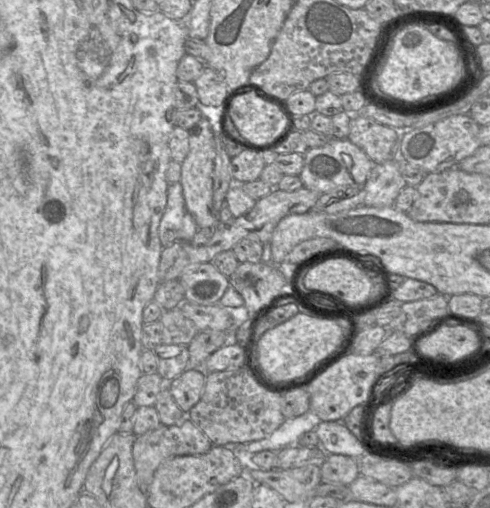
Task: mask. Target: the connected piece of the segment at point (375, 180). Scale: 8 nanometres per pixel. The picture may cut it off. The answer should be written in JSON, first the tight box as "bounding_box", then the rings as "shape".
{"bounding_box":[364,158,406,206],"shape":[[[400,158],[374,164],[364,184],[364,205],[393,206],[406,181],[400,173]]]}

